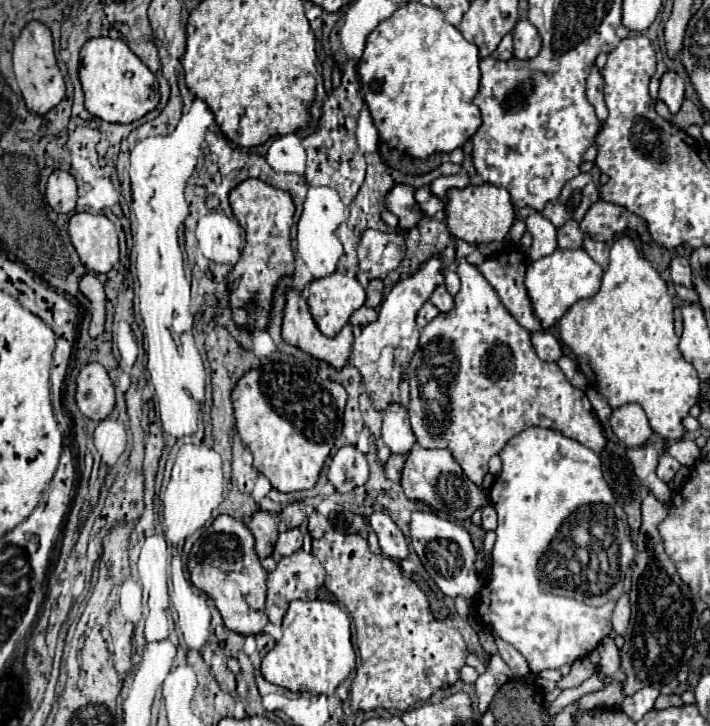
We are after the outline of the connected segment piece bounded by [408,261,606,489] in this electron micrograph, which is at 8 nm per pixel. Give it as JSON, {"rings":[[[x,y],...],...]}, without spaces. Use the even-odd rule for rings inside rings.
{"rings":[[[462,261],[456,273],[460,275],[462,289],[460,289],[458,295],[454,297],[454,299],[456,299],[456,301],[454,301],[454,309],[448,311],[448,313],[444,313],[444,315],[438,315],[434,321],[430,321],[430,323],[422,329],[420,347],[418,347],[418,351],[414,353],[414,357],[412,357],[412,361],[410,361],[410,369],[408,369],[408,375],[410,375],[410,409],[408,409],[408,413],[410,413],[412,431],[414,431],[414,435],[416,435],[416,443],[418,443],[420,447],[424,447],[424,449],[448,449],[448,451],[454,455],[454,459],[458,461],[458,465],[462,467],[462,471],[466,473],[466,477],[468,477],[476,487],[480,487],[480,489],[482,489],[482,479],[484,479],[486,473],[488,473],[488,459],[490,459],[492,455],[500,453],[500,451],[504,449],[504,445],[506,445],[514,435],[522,433],[526,427],[546,427],[546,429],[554,429],[554,431],[560,431],[560,433],[564,433],[566,437],[570,437],[570,439],[574,439],[574,441],[578,441],[578,443],[590,447],[592,451],[602,451],[606,439],[602,437],[600,423],[598,423],[598,419],[594,417],[594,411],[592,411],[592,405],[590,405],[586,393],[584,393],[584,391],[578,391],[576,387],[572,389],[570,381],[564,377],[564,373],[560,371],[560,367],[558,367],[556,363],[546,363],[546,361],[540,363],[540,359],[538,359],[538,355],[534,353],[532,343],[530,343],[530,331],[526,331],[522,325],[518,325],[518,321],[506,311],[506,307],[504,307],[502,301],[498,299],[498,293],[490,287],[490,283],[486,283],[486,279],[478,273],[478,269],[476,269],[474,265]],[[496,367],[504,367],[504,369],[502,369],[504,375],[494,375],[494,373],[488,375],[488,373],[486,373],[486,371],[500,371],[500,369],[496,369]],[[432,403],[440,403],[438,409],[434,409]]]}

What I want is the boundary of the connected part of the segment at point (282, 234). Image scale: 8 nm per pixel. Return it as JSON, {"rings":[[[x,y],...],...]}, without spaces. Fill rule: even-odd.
{"rings":[[[246,179],[230,193],[232,211],[246,233],[246,247],[242,259],[228,275],[230,307],[238,325],[252,329],[268,327],[268,313],[272,291],[280,277],[294,273],[294,253],[290,249],[290,227],[294,217],[294,201],[288,191],[280,191],[260,179]]]}

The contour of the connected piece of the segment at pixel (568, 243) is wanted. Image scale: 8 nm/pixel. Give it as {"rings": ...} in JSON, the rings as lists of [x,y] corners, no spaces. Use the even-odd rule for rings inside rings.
{"rings":[[[568,219],[558,229],[558,247],[562,247],[562,249],[578,249],[578,247],[582,247],[582,237],[584,237],[584,233],[580,231],[578,221]]]}

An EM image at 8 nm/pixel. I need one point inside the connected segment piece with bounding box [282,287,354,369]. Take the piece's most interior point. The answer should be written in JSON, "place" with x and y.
{"place":[298,328]}

